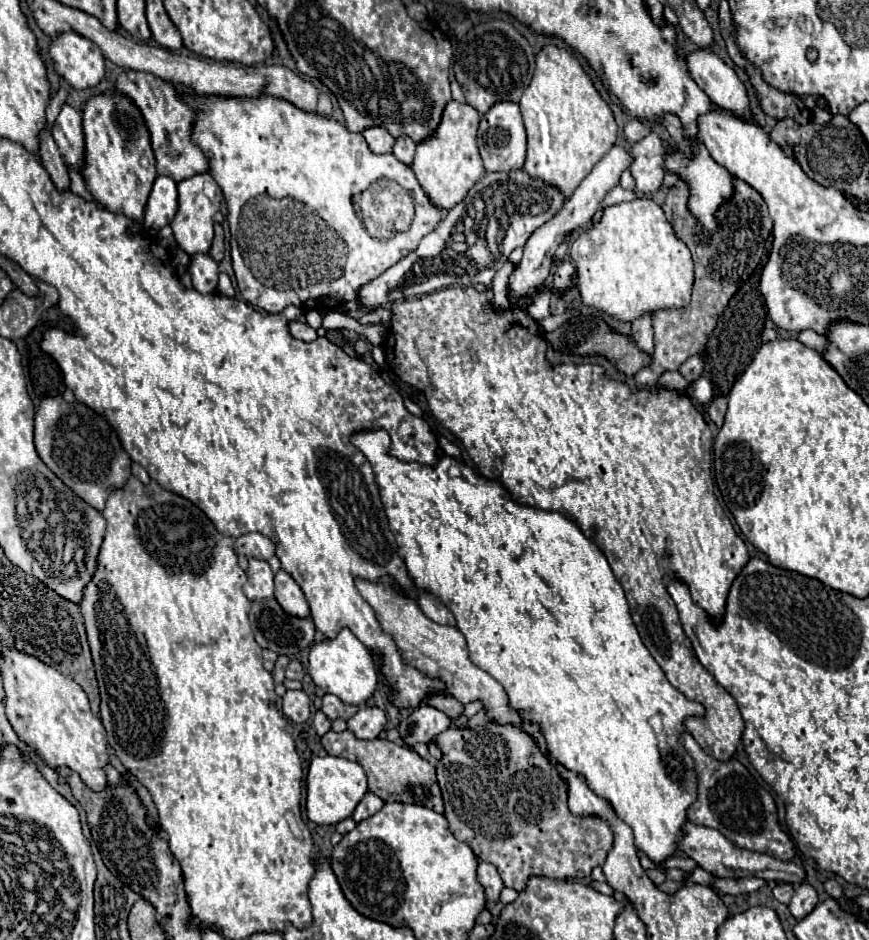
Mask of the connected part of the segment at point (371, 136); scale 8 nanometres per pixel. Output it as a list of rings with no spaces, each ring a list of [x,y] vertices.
[[[371,126],[369,130],[363,130],[363,136],[375,154],[387,154],[393,150],[395,138],[383,126]]]

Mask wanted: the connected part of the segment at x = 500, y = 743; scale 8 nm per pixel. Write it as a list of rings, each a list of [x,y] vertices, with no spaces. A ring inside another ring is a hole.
[[[495,724],[469,728],[449,728],[433,738],[443,752],[437,764],[437,780],[445,800],[445,818],[457,840],[469,844],[479,860],[495,864],[507,888],[521,892],[531,876],[581,880],[591,876],[595,866],[603,866],[613,844],[613,830],[599,818],[579,818],[567,808],[567,784],[537,750],[533,738],[519,726]]]

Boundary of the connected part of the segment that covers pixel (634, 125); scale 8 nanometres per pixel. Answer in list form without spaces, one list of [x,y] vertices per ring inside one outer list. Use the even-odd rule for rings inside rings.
[[[633,118],[633,120],[625,126],[625,136],[627,136],[627,142],[629,142],[629,144],[639,142],[639,140],[645,138],[649,132],[651,132],[649,124],[645,124],[645,122],[637,120],[637,118]]]

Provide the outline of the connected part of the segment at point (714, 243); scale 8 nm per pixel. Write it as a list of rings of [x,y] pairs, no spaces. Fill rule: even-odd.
[[[679,178],[667,192],[663,212],[667,220],[673,224],[675,234],[689,246],[695,260],[695,284],[691,304],[687,308],[681,308],[681,312],[667,312],[663,316],[653,316],[653,328],[655,328],[653,364],[635,374],[635,382],[639,388],[655,386],[663,372],[679,370],[679,366],[689,356],[705,350],[709,334],[717,326],[717,320],[727,308],[729,300],[741,288],[741,284],[747,282],[747,278],[761,262],[773,230],[773,220],[769,216],[765,200],[757,190],[753,190],[753,186],[749,186],[739,178],[733,178],[733,198],[729,198],[725,206],[719,206],[717,230],[709,234],[707,240],[699,240],[703,230],[697,218],[689,214],[687,200],[689,200],[689,186],[685,186],[685,180]]]

